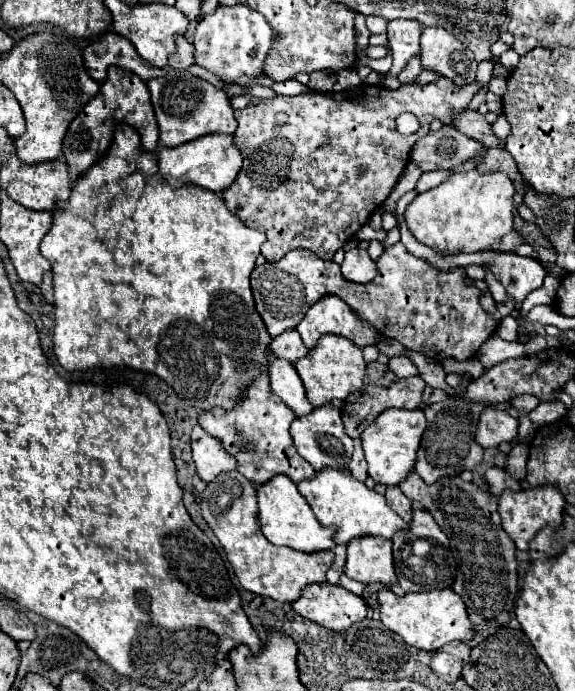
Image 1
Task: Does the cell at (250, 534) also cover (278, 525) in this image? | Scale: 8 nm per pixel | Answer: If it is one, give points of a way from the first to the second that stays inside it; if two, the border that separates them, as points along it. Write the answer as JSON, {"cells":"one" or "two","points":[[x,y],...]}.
{"cells":"two","points":[[256,485],[260,529],[263,536],[271,544],[289,547],[293,550],[309,554],[311,552],[320,552],[321,550],[333,551]]}

